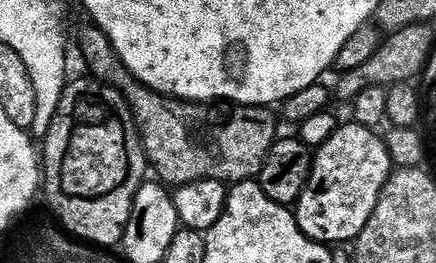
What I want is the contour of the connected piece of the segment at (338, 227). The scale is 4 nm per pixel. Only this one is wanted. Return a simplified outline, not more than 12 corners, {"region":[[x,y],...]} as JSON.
{"region":[[349,121],[315,155],[295,204],[316,243],[352,244],[395,158]]}

